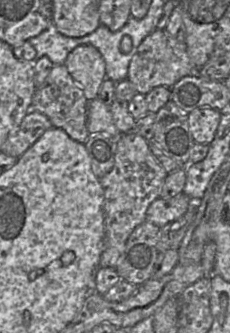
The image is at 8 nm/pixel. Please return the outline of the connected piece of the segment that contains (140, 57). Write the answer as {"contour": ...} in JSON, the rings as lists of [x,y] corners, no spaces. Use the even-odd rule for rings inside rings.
{"contour":[[[155,29],[146,36],[130,60],[127,80],[129,80],[137,93],[147,94],[157,86],[171,88],[182,77],[193,74],[196,69],[191,62],[186,43],[179,43],[169,37],[165,29]]]}

